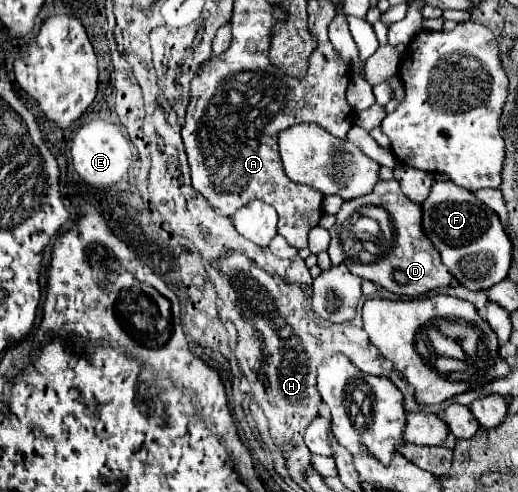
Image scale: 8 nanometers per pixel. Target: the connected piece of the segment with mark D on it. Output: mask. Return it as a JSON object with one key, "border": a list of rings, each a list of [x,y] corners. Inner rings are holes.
{"border":[[[379,180],[373,188],[371,194],[359,196],[353,200],[343,202],[341,210],[335,214],[337,222],[329,228],[331,234],[331,244],[329,244],[329,256],[331,262],[337,264],[347,264],[349,272],[355,276],[361,276],[363,280],[371,280],[389,292],[395,294],[405,294],[405,296],[423,296],[435,288],[449,286],[451,282],[451,272],[445,268],[441,262],[441,256],[435,248],[431,248],[431,242],[423,234],[421,228],[421,204],[415,204],[413,200],[407,200],[403,196],[399,184],[395,180]],[[357,206],[383,206],[389,212],[389,222],[391,222],[391,242],[381,244],[379,240],[359,240],[359,236],[353,236],[353,220],[357,220]]]}

